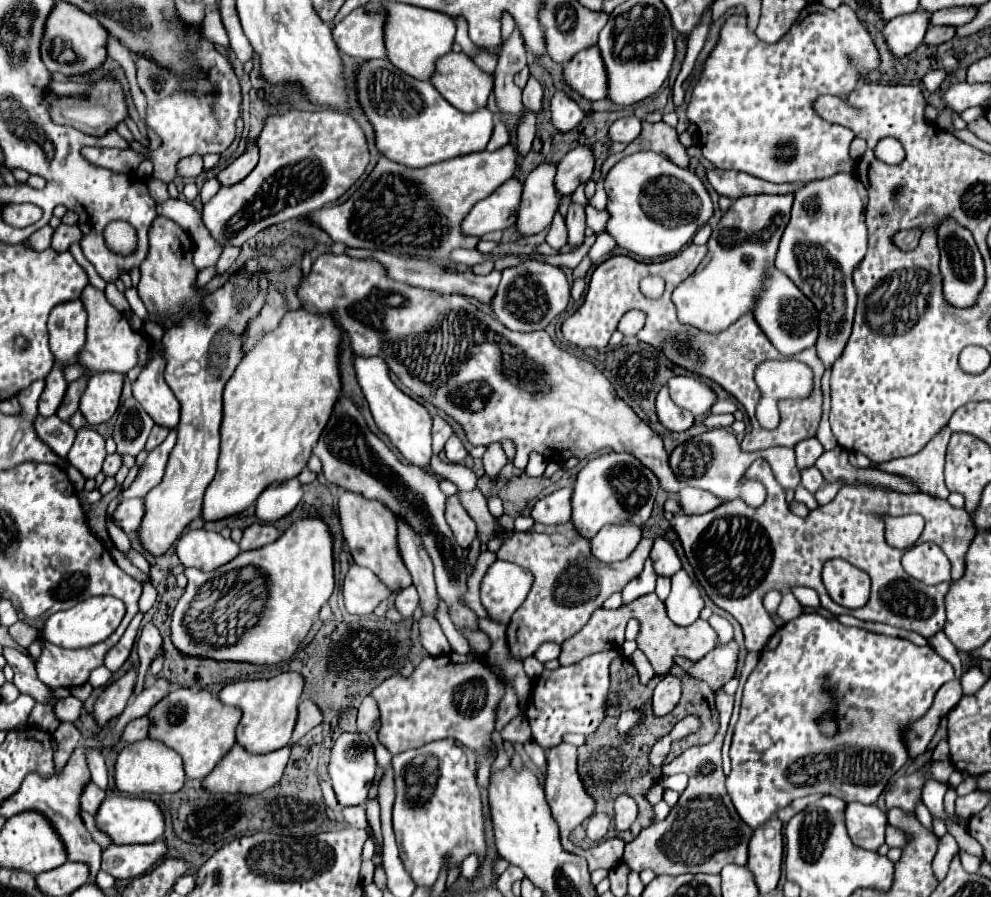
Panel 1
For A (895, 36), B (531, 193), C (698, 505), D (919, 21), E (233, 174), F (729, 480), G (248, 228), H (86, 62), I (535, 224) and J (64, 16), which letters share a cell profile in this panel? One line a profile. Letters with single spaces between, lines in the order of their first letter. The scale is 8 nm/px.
A D
B I
C
E
F
G
H J

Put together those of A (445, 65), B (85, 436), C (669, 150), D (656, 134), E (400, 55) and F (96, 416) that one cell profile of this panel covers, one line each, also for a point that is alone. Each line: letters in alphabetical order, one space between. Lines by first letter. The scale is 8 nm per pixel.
A
B
C D
E
F

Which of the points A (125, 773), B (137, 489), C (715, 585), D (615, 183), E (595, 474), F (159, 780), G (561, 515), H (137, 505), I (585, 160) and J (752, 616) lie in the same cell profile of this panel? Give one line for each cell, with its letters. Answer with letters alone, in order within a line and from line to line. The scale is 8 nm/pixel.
A F
B
C J
D
E
G
H
I

